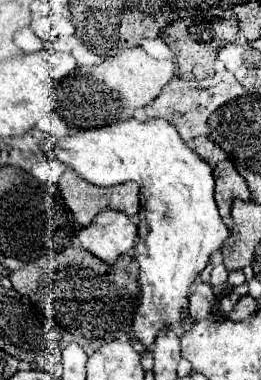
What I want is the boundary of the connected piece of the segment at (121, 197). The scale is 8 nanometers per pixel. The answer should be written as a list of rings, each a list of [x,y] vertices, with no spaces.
[[[66,169],[58,185],[64,203],[74,213],[78,225],[90,225],[92,219],[106,209],[124,211],[128,217],[134,217],[140,209],[140,187],[134,181],[114,187],[98,187],[78,177],[72,169]]]

